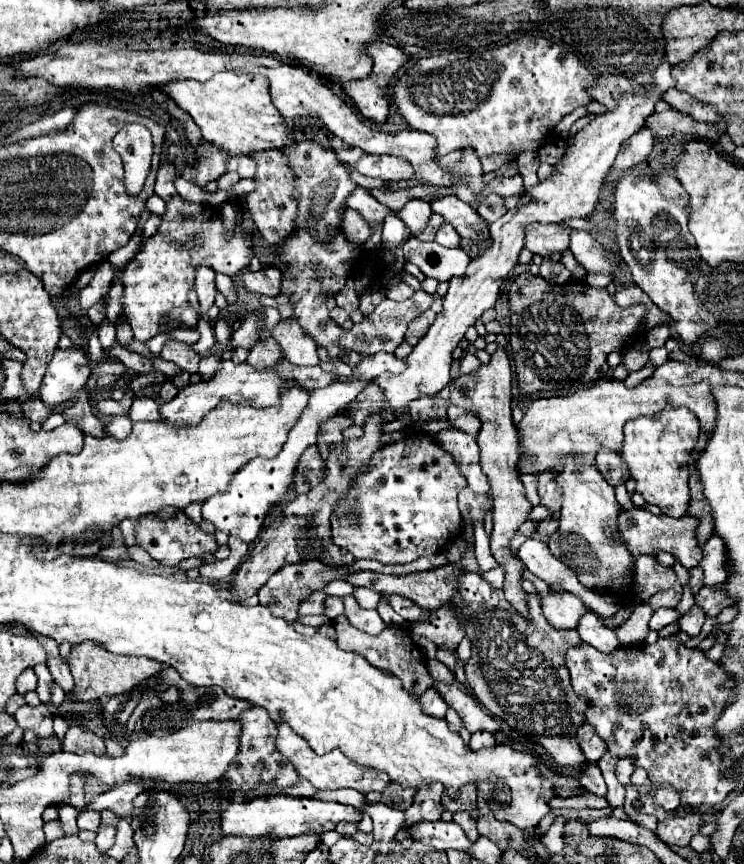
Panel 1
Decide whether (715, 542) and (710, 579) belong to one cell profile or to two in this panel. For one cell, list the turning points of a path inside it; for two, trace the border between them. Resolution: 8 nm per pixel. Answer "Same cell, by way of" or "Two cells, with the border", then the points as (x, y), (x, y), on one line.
Same cell, by way of (717, 553)

